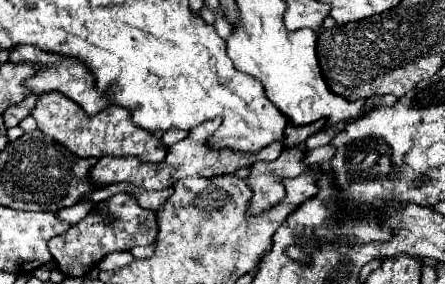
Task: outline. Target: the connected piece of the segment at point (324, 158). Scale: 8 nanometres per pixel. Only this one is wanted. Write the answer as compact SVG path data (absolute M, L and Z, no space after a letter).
M326 145L326 147L320 147L320 149L312 149L312 151L306 151L302 147L302 161L306 165L322 165L322 163L328 163L330 157L334 157L334 147L332 145Z

